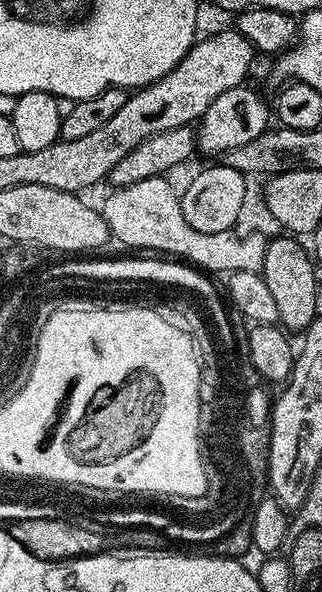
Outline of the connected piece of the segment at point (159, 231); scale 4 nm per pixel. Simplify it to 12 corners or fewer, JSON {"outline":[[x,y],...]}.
{"outline":[[167,180],[113,188],[102,214],[136,251],[185,253],[227,275],[260,273],[269,242],[199,233]]}

